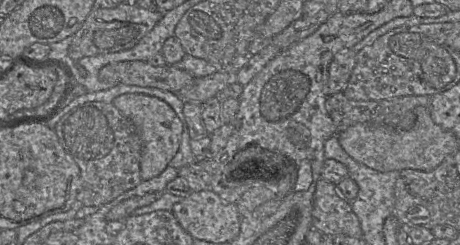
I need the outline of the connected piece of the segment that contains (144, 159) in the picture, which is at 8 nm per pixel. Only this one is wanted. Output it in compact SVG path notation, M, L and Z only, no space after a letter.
M122 94L112 104L136 127L141 139L140 176L150 180L161 174L176 155L182 137L182 123L172 107L165 101L145 94Z

